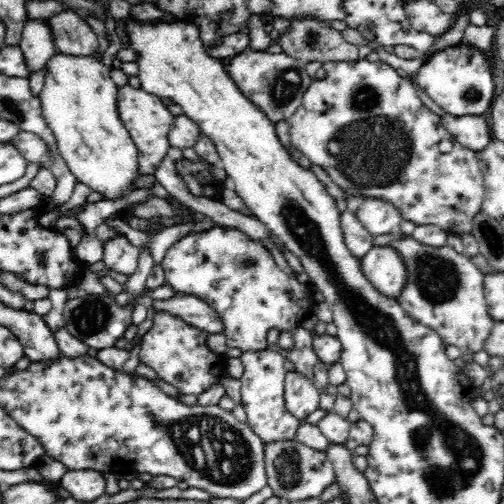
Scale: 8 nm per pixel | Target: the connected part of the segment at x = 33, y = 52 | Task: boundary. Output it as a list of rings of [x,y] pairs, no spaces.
[[[30,19],[23,28],[20,46],[26,62],[33,72],[47,67],[46,64],[56,56],[59,50],[56,48],[52,25],[48,19]]]

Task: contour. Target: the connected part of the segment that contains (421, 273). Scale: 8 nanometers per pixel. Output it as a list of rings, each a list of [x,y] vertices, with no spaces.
[[[404,236],[390,245],[400,251],[408,267],[406,288],[402,296],[397,298],[406,313],[436,330],[446,345],[453,344],[460,347],[462,352],[472,355],[486,351],[486,340],[496,319],[490,315],[484,297],[485,274],[474,265],[471,258],[460,255],[449,246],[424,246],[411,236]]]

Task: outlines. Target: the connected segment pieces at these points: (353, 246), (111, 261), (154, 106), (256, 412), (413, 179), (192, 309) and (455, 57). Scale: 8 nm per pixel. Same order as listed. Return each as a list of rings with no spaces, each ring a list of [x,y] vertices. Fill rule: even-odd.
[[[345,211],[342,214],[342,231],[344,231],[344,241],[348,249],[356,258],[364,258],[374,245],[374,235],[366,230],[360,222],[359,217],[352,212]]]
[[[124,235],[104,245],[103,261],[108,270],[116,270],[129,277],[138,268],[139,252]]]
[[[130,84],[119,88],[119,114],[139,149],[140,174],[154,174],[168,156],[168,150],[171,148],[169,135],[176,118],[168,107],[160,97],[149,94],[142,88],[133,88]]]
[[[271,349],[246,351],[241,356],[244,372],[241,376],[241,405],[245,408],[247,420],[254,432],[265,442],[284,442],[297,440],[296,432],[301,422],[292,416],[285,407],[284,387],[287,371],[284,369],[285,357]]]
[[[366,59],[358,61],[332,61],[323,63],[320,76],[313,80],[307,92],[304,92],[303,104],[290,116],[286,122],[290,130],[292,145],[296,147],[302,154],[318,166],[322,166],[331,176],[332,180],[340,186],[340,188],[348,195],[352,196],[368,196],[368,198],[380,198],[386,202],[396,206],[402,217],[416,225],[434,224],[443,228],[447,232],[462,234],[468,232],[472,228],[472,220],[474,216],[480,212],[484,198],[484,178],[480,163],[478,162],[477,153],[475,151],[463,148],[456,141],[456,138],[444,127],[443,117],[438,116],[422,103],[416,91],[415,80],[409,75],[402,76],[396,68],[382,61],[370,62]],[[442,140],[450,140],[453,145],[453,151],[448,154],[440,152],[440,142]]]
[[[182,294],[170,300],[155,300],[153,308],[155,312],[168,311],[180,316],[188,324],[204,329],[209,334],[224,334],[226,330],[220,314],[194,295]]]
[[[451,45],[430,55],[414,75],[418,87],[448,115],[481,116],[492,107],[494,82],[486,53],[470,45]]]

